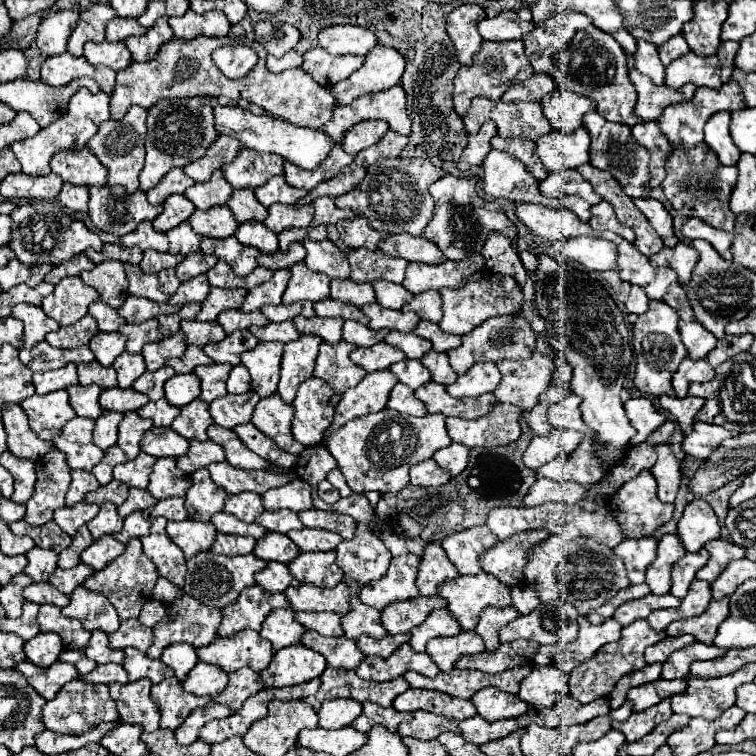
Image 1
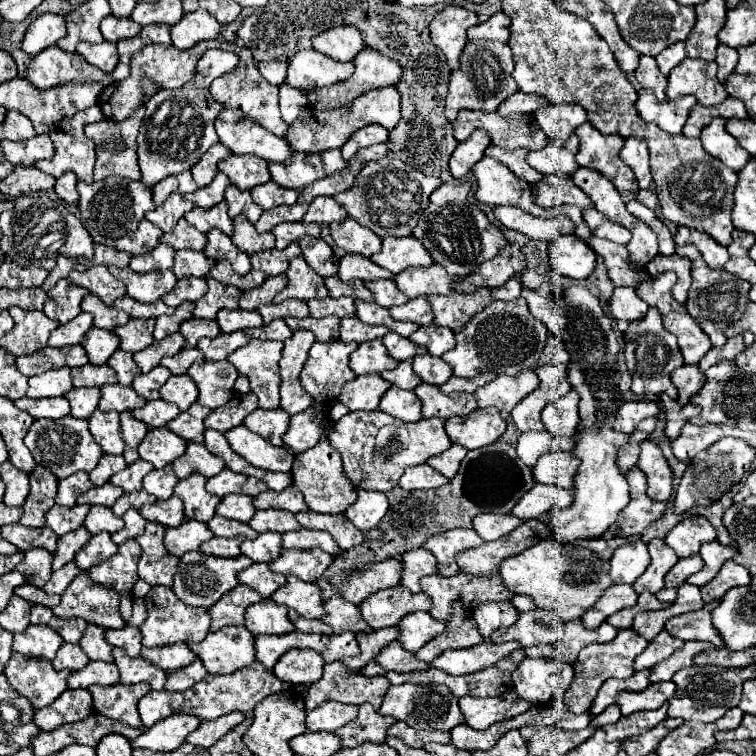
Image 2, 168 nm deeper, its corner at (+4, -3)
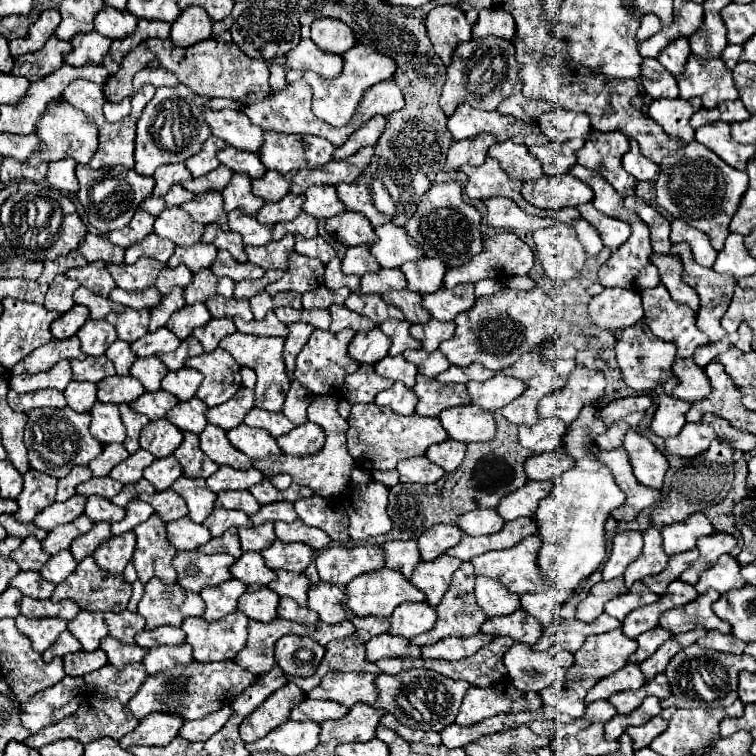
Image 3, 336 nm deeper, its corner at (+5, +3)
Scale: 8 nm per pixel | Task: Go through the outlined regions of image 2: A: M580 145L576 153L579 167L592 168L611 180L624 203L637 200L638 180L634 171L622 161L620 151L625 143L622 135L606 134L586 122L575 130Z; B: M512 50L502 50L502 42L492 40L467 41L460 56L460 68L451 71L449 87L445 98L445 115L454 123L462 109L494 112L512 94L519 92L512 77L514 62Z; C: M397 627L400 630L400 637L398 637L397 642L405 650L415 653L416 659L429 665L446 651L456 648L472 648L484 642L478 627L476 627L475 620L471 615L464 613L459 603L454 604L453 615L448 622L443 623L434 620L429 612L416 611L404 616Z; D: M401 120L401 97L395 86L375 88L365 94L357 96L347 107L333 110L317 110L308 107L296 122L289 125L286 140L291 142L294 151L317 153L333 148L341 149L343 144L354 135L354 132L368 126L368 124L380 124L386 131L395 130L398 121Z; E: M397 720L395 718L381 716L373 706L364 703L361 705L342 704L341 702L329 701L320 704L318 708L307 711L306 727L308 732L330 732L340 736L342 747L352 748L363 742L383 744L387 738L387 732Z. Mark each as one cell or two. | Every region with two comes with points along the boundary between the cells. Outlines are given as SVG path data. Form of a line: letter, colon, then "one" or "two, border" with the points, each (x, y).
A: one
B: one
C: two, border (445, 622), (446, 627), (440, 635), (436, 635), (414, 652)
D: one
E: two, border (359, 705), (356, 716), (334, 732)

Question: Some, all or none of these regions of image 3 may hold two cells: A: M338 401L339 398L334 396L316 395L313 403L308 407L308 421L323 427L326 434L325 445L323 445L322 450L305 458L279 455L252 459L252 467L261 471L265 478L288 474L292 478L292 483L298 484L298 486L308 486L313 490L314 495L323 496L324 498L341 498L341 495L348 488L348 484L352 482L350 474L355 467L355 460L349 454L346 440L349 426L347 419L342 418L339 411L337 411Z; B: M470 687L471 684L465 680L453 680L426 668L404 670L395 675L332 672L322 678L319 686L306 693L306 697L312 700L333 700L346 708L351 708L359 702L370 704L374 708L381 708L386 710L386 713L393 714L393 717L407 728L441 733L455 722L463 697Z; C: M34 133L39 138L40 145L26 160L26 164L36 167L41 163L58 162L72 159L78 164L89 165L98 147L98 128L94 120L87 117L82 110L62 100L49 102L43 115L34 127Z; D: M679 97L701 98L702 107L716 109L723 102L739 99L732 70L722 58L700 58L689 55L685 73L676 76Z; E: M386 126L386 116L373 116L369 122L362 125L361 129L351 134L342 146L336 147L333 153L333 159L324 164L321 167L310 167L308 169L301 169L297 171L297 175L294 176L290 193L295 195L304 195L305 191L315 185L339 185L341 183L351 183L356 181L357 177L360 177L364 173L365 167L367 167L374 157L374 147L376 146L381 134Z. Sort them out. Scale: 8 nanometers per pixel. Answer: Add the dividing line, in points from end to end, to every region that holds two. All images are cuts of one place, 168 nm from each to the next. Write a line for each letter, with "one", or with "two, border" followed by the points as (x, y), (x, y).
A: one
B: two, border (376, 675), (373, 680), (376, 697), (372, 704)
C: one
D: one
E: two, border (373, 147), (371, 145), (364, 145), (343, 159), (333, 159)

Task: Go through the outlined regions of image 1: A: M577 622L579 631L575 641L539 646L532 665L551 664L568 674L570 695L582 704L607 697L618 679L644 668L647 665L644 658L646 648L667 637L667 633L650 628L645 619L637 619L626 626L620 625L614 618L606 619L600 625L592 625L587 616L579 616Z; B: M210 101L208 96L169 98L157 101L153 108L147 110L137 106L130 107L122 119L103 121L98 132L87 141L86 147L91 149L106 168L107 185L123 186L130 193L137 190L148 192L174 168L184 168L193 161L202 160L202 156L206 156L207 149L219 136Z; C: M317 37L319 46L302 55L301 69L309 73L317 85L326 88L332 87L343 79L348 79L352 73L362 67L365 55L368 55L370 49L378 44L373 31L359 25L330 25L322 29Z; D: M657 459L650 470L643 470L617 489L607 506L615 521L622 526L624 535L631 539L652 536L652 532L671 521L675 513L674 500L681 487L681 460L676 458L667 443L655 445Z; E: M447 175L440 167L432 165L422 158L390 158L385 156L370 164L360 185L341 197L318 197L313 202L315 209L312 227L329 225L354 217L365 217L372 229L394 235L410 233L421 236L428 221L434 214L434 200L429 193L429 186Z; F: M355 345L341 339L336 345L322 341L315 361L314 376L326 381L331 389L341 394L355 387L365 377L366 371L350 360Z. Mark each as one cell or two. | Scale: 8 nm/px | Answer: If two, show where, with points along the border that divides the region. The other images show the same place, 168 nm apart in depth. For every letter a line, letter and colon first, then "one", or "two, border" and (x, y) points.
A: two, border (623, 626), (617, 640), (604, 644), (569, 675)
B: two, border (147, 109), (144, 163), (138, 176), (139, 189)
C: two, border (319, 46), (334, 55), (358, 54), (364, 56)
D: two, border (650, 470), (656, 484), (657, 497), (663, 502), (670, 502), (672, 504)
E: two, border (335, 198), (334, 203), (338, 207), (348, 207), (357, 215)
F: one

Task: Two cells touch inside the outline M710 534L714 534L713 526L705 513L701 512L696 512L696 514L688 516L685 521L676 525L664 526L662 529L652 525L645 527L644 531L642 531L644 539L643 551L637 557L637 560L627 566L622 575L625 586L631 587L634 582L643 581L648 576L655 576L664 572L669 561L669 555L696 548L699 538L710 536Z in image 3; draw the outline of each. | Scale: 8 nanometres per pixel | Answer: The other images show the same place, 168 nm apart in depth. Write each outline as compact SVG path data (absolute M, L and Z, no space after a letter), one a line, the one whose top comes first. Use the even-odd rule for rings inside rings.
M701 512L688 516L685 521L676 525L664 526L660 531L663 539L662 549L668 555L696 548L699 538L714 534L711 522L705 513Z
M654 526L645 527L642 531L643 551L637 560L627 566L622 575L625 586L631 587L634 582L643 581L648 576L655 576L664 572L669 561L669 555L662 549L662 535L660 529Z

